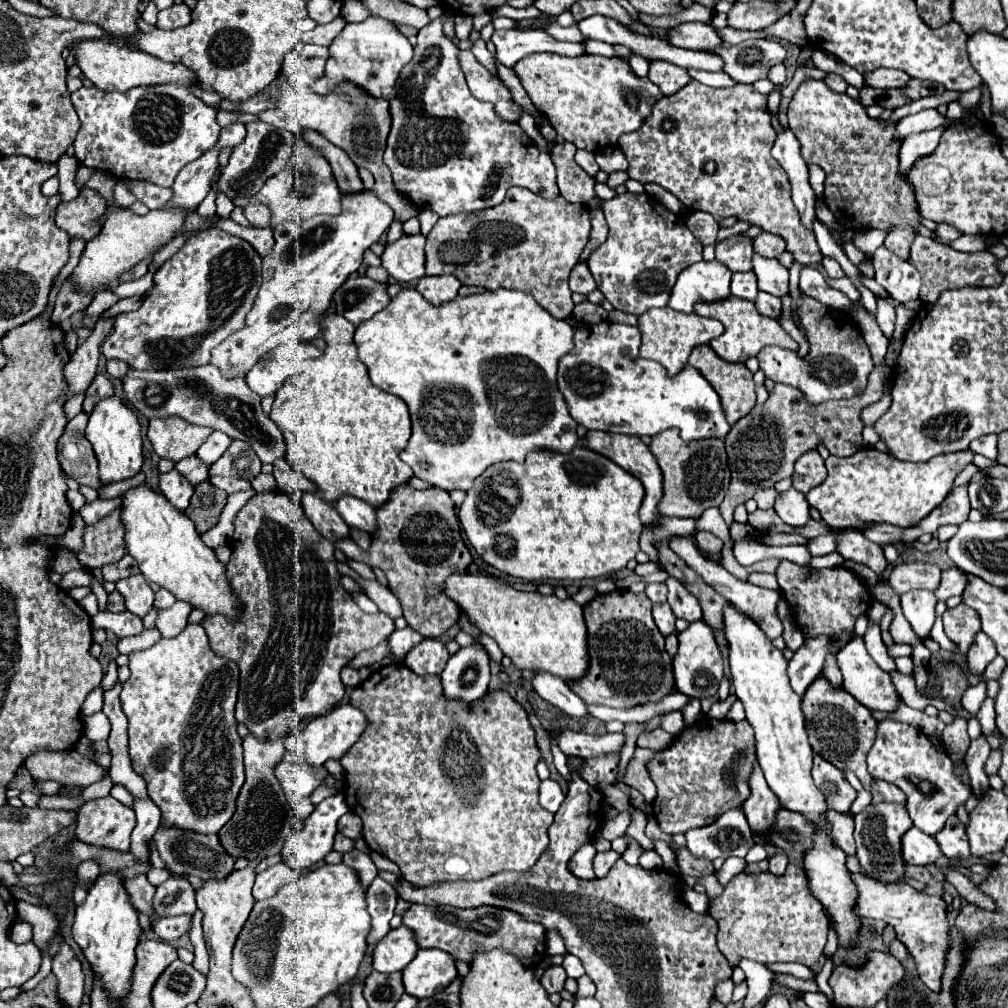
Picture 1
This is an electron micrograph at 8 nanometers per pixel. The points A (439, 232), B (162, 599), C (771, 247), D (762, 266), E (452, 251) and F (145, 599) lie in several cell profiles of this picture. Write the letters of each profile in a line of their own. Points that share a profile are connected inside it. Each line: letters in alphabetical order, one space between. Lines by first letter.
A E
B
C
D
F

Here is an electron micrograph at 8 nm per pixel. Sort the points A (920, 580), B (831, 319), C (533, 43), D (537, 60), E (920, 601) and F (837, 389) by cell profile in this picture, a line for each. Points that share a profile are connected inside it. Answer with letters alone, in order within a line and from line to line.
A
B F
C
D
E

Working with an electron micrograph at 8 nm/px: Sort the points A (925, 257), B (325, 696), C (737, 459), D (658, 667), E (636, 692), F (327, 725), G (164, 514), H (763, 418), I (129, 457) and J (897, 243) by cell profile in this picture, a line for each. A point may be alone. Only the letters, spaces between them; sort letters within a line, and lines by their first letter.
A
B
C H
D E
F
G
I
J

